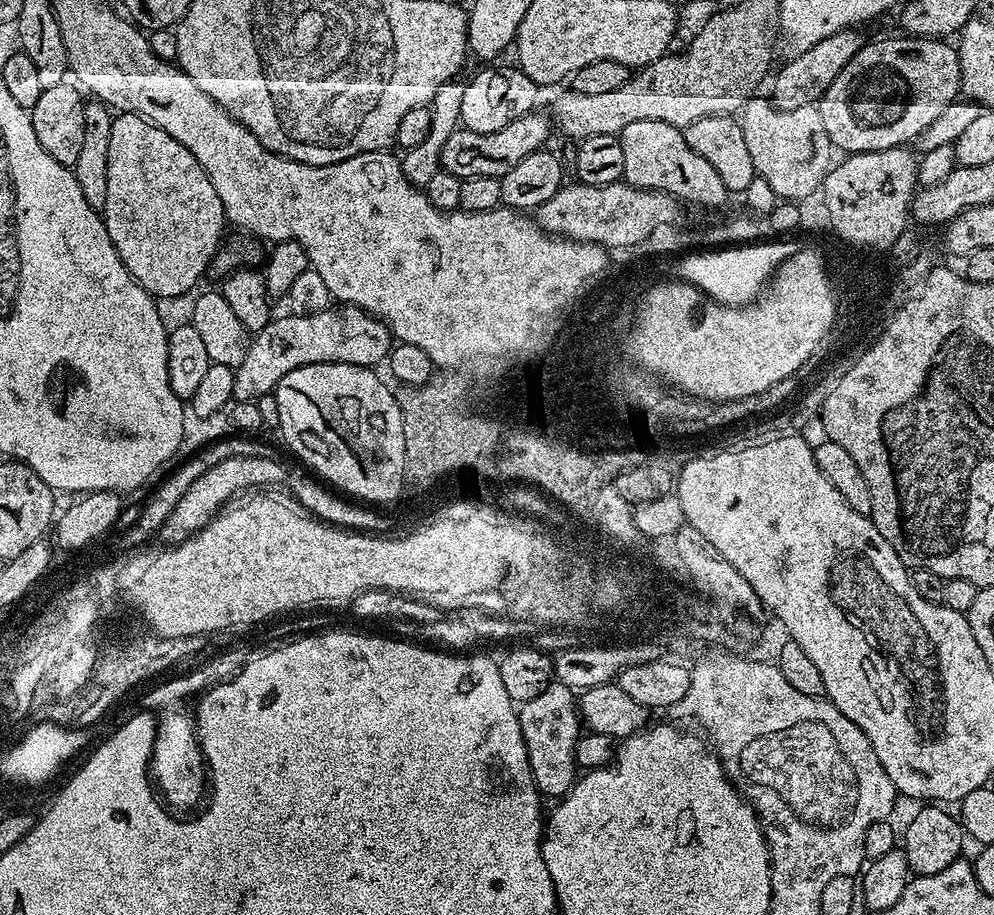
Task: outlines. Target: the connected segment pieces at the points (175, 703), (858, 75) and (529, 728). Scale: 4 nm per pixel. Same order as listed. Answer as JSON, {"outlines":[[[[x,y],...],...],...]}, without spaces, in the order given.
{"outlines":[[[[193,671],[180,674],[154,689],[144,700],[148,709],[153,711],[156,722],[155,740],[149,756],[149,773],[155,787],[165,803],[176,808],[190,808],[196,805],[203,792],[206,792],[206,764],[200,749],[199,736],[196,734],[195,717],[183,700],[193,699],[200,694],[190,686]]],[[[899,34],[889,40],[871,40],[860,47],[842,66],[838,78],[830,82],[826,94],[818,102],[822,114],[822,126],[830,138],[833,149],[841,153],[881,152],[891,148],[908,146],[922,134],[936,118],[946,110],[946,106],[955,104],[960,91],[960,53],[952,48],[947,39],[930,36],[909,36]]],[[[552,682],[538,697],[521,703],[518,711],[532,782],[537,792],[544,798],[563,798],[578,779],[576,744],[582,735],[582,721],[577,693],[562,683]]]]}

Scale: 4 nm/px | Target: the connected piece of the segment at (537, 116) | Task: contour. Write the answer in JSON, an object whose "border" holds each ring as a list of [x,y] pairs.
{"border":[[[540,110],[527,112],[522,118],[514,118],[510,126],[502,130],[494,130],[494,134],[478,134],[474,130],[463,126],[457,127],[454,134],[446,140],[446,146],[440,155],[443,171],[454,174],[460,181],[470,178],[490,178],[491,176],[504,176],[526,154],[534,154],[545,147],[548,135],[554,132],[549,117],[540,113]]]}

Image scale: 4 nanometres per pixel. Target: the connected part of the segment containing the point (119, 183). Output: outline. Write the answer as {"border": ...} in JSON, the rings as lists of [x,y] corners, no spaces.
{"border":[[[121,112],[112,117],[110,150],[106,162],[106,202],[102,209],[102,215],[106,230],[110,234],[110,242],[114,242],[114,246],[118,250],[118,258],[122,258],[128,273],[153,298],[159,298],[161,301],[163,301],[162,299],[172,300],[175,296],[186,295],[203,278],[204,271],[210,268],[218,249],[221,247],[222,241],[220,239],[224,236],[224,228],[226,229],[222,198],[218,198],[218,190],[214,190],[214,182],[210,182],[206,170],[202,170],[202,166],[198,166],[198,158],[194,158],[194,154],[190,154],[190,150],[186,150],[186,146],[182,146],[182,142],[174,142],[174,138],[170,138],[170,134],[166,134],[166,130],[162,130],[157,124],[151,124],[149,120],[144,116],[139,116],[137,112]]]}

